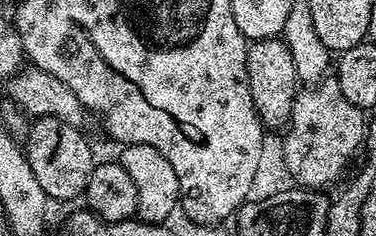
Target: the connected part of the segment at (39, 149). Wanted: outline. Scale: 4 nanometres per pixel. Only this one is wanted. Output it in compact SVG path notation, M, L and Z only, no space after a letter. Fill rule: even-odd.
M36 117L27 134L25 153L29 160L29 168L33 168L33 176L37 176L37 184L45 188L52 200L59 198L67 202L84 193L87 188L87 178L93 169L91 162L91 146L87 143L84 132L78 126L71 126L56 118Z

